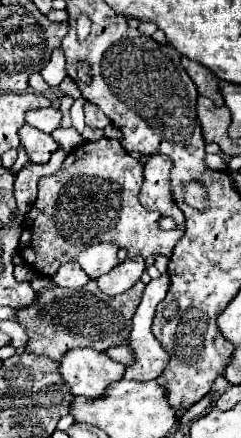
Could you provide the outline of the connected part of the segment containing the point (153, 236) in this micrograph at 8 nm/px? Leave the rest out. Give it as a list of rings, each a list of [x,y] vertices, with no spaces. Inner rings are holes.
[[[104,136],[98,141],[80,145],[64,159],[62,169],[58,173],[40,179],[38,199],[32,205],[32,211],[24,219],[20,255],[24,257],[26,263],[30,263],[38,273],[42,273],[46,277],[54,275],[54,271],[60,265],[64,265],[68,261],[76,261],[78,253],[94,243],[114,243],[114,245],[126,249],[128,257],[140,255],[146,259],[156,253],[170,257],[176,241],[182,237],[182,229],[180,231],[160,231],[160,227],[158,227],[160,213],[146,211],[142,207],[142,203],[138,201],[140,185],[142,185],[142,163],[136,161],[134,157],[130,157],[122,149],[118,139],[108,139]]]

